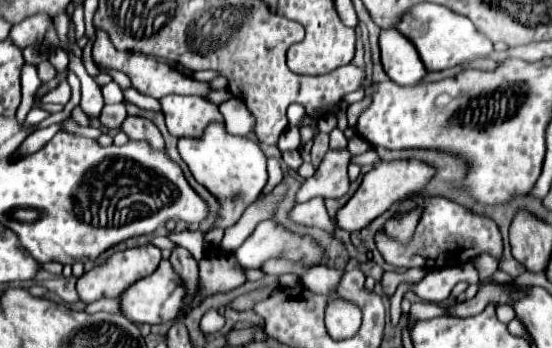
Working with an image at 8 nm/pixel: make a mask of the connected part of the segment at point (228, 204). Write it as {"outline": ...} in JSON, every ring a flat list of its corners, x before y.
{"outline":[[212,121,200,137,180,137,178,139,178,153,182,161,192,171,194,179,202,183,212,195,216,195,222,203,220,219,216,227,230,227,234,225,242,211,258,197,264,189,268,175,266,175,266,155,260,149,260,143,248,137,230,135,220,121]]}

